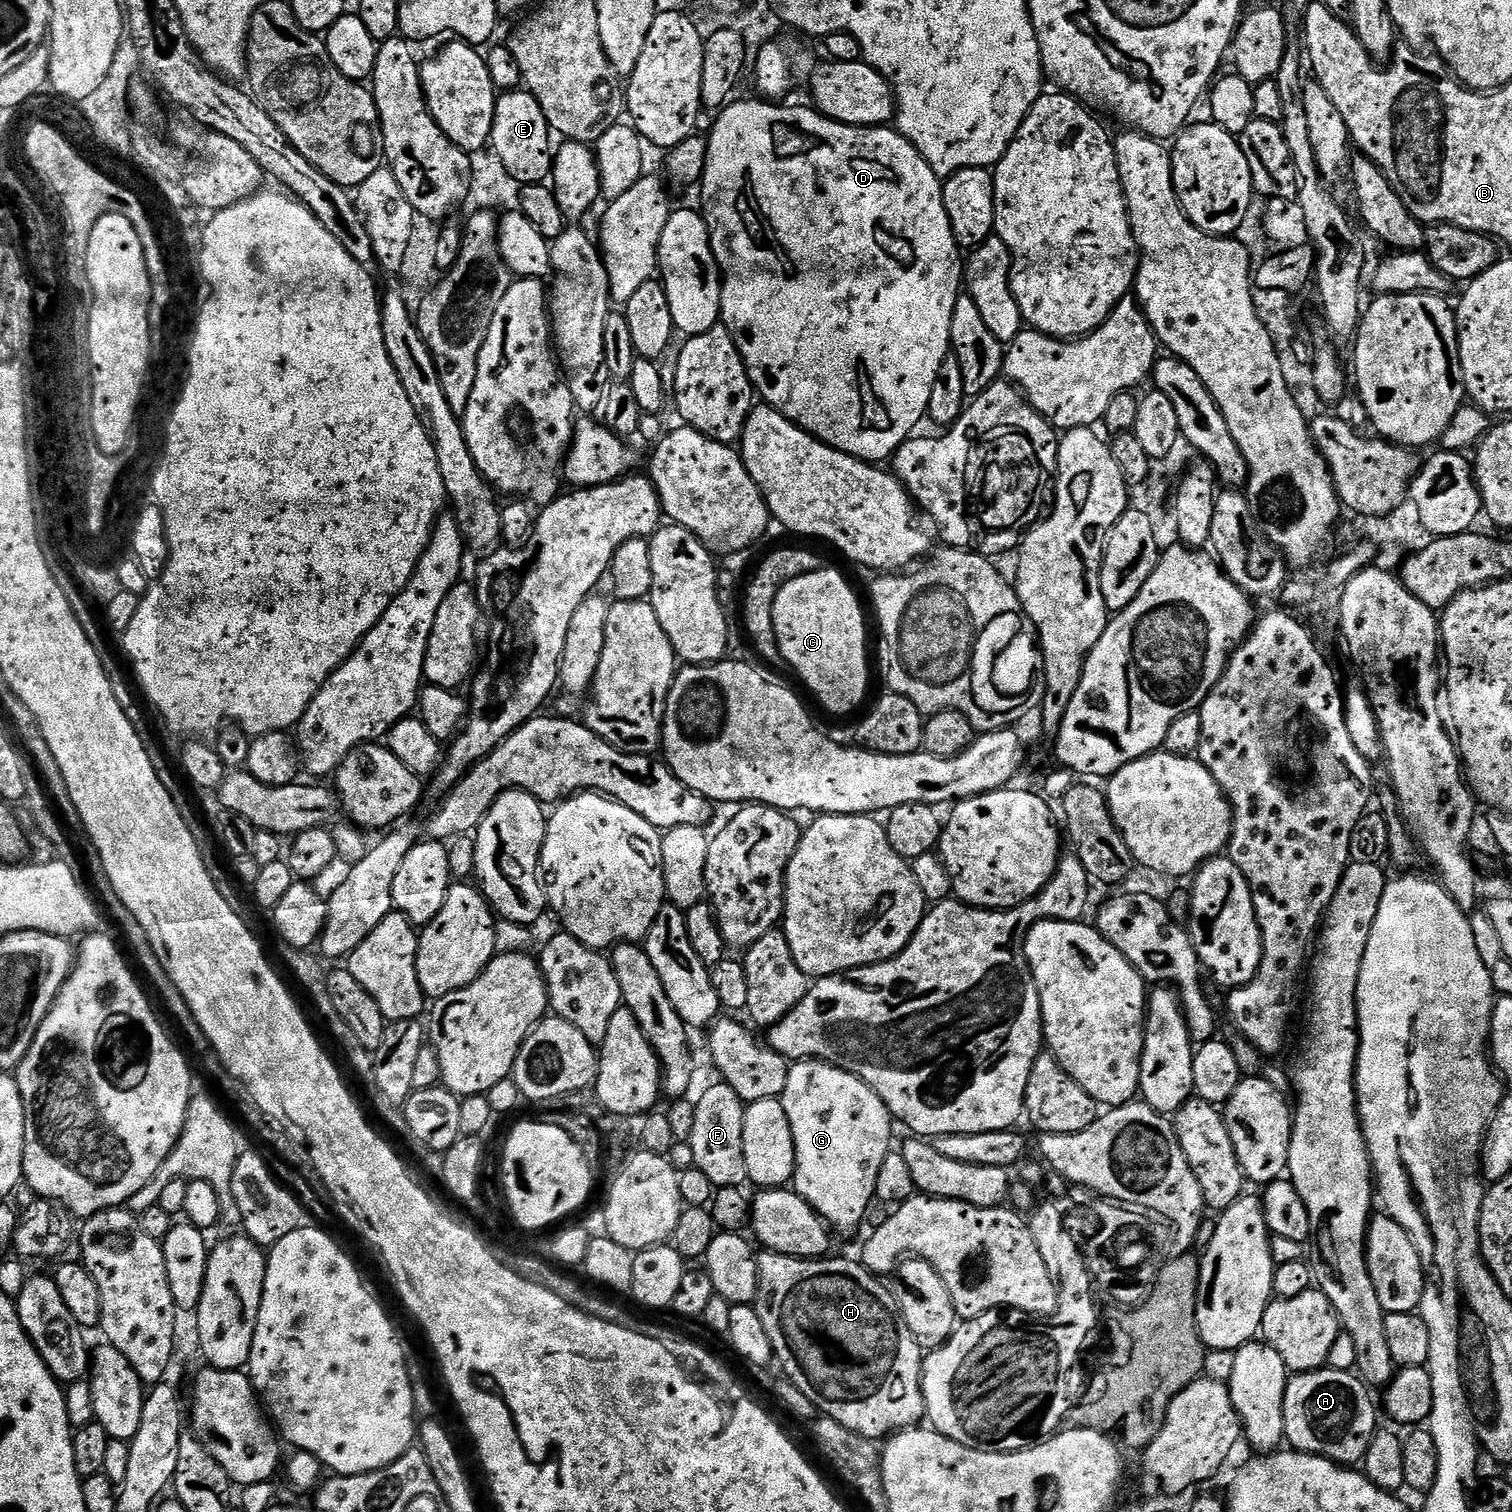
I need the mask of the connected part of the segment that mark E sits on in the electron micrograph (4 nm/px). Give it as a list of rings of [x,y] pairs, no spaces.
[[[508,90],[497,95],[490,148],[499,156],[509,176],[520,186],[543,184],[551,177],[554,159],[554,143],[551,139],[553,137],[546,122],[546,114],[542,114],[542,106],[538,106],[531,92]]]

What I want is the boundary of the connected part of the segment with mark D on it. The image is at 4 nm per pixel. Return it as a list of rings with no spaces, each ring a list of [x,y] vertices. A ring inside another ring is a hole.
[[[763,99],[740,100],[729,103],[727,107],[719,113],[716,125],[712,128],[712,136],[707,137],[708,154],[705,158],[705,168],[702,183],[699,185],[700,196],[704,199],[702,215],[704,221],[708,223],[708,233],[712,249],[716,255],[716,264],[720,268],[722,277],[722,291],[720,294],[720,319],[723,327],[734,338],[734,342],[740,351],[740,357],[744,360],[744,365],[748,367],[748,377],[752,380],[753,389],[758,393],[765,405],[769,408],[777,408],[786,419],[797,424],[802,430],[806,430],[811,436],[816,436],[823,444],[828,444],[831,448],[842,450],[859,460],[869,462],[884,462],[895,456],[897,448],[913,435],[912,432],[923,421],[928,414],[928,403],[930,402],[930,390],[934,390],[934,382],[938,378],[938,370],[942,370],[942,362],[950,353],[952,346],[952,323],[954,322],[954,306],[958,298],[962,295],[962,285],[964,284],[964,266],[962,259],[962,249],[956,244],[954,230],[950,230],[950,218],[946,214],[944,205],[944,186],[941,177],[934,174],[934,170],[922,158],[919,150],[909,142],[904,136],[900,135],[892,126],[877,126],[874,128],[855,128],[852,124],[839,124],[837,120],[830,120],[821,114],[815,107],[809,108],[779,108],[779,103],[765,102]]]

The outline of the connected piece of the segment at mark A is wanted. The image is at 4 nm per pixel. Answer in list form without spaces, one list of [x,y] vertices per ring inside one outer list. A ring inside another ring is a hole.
[[[1327,1366],[1314,1370],[1313,1372],[1298,1372],[1289,1375],[1288,1385],[1286,1386],[1286,1396],[1284,1398],[1284,1438],[1285,1441],[1297,1452],[1308,1452],[1311,1456],[1325,1456],[1327,1460],[1333,1460],[1335,1464],[1341,1466],[1356,1466],[1361,1463],[1368,1449],[1368,1443],[1372,1437],[1372,1433],[1377,1431],[1376,1424],[1376,1408],[1378,1412],[1378,1404],[1372,1401],[1373,1393],[1367,1384],[1360,1379],[1359,1375],[1352,1372],[1343,1372],[1342,1370],[1334,1370]]]

